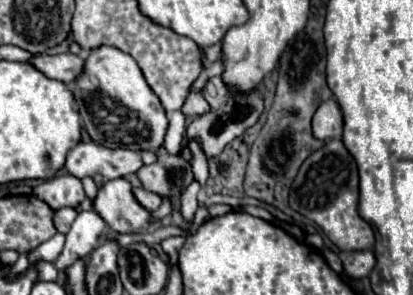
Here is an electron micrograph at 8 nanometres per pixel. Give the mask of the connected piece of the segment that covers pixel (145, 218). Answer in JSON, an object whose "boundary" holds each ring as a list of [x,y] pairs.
{"boundary":[[[124,178],[106,182],[98,190],[94,208],[106,220],[106,224],[120,234],[134,234],[154,222],[152,214],[138,204],[130,182]]]}

